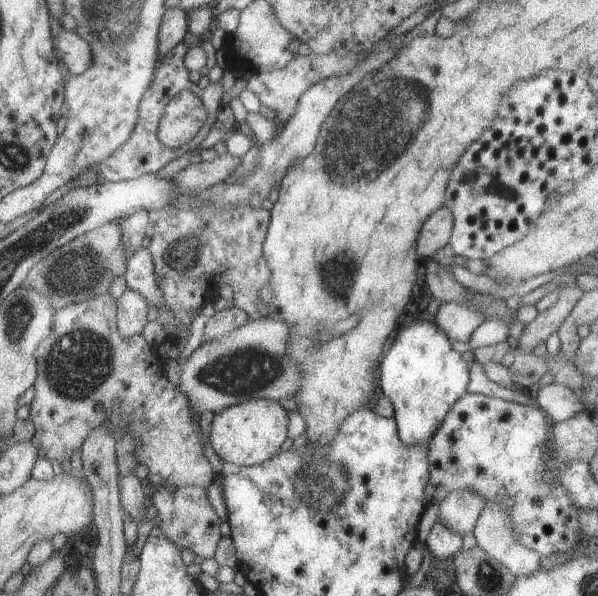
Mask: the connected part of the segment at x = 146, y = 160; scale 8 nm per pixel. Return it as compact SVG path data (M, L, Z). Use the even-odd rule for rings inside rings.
M180 42L178 46L175 46L163 58L161 65L155 70L155 75L150 86L144 91L142 100L139 104L137 121L130 138L127 138L127 141L122 146L119 146L113 153L110 153L103 160L102 164L100 164L100 180L117 183L128 179L134 179L143 174L158 173L168 165L169 162L179 159L186 153L196 151L203 141L203 138L208 136L212 125L216 122L218 111L224 106L222 104L224 90L222 89L221 83L211 82L210 85L204 89L198 87L195 81L196 76L186 69L184 64L184 58L188 50L189 46L185 42ZM183 90L192 91L196 96L199 96L203 100L209 115L204 126L190 142L187 142L184 146L178 147L177 149L171 149L164 146L158 140L157 128L159 125L159 118L162 118L162 113L164 112L165 106L170 102L170 99Z

